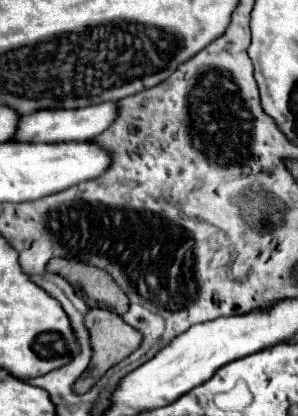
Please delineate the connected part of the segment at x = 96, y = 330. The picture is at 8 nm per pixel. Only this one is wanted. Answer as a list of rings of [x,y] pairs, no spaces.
[[[94,307],[94,309],[90,309],[90,311],[86,313],[86,317],[84,317],[84,323],[86,323],[86,327],[88,327],[88,331],[90,331],[94,355],[92,355],[90,367],[86,369],[86,373],[84,373],[84,375],[76,381],[76,385],[74,385],[74,391],[80,393],[80,395],[86,393],[86,391],[90,391],[90,389],[104,377],[104,373],[106,373],[110,367],[118,365],[122,359],[126,359],[130,353],[134,353],[134,351],[140,347],[140,343],[142,343],[142,333],[140,333],[138,329],[134,329],[132,325],[128,325],[118,313],[112,313],[110,309],[104,309],[104,307]]]

